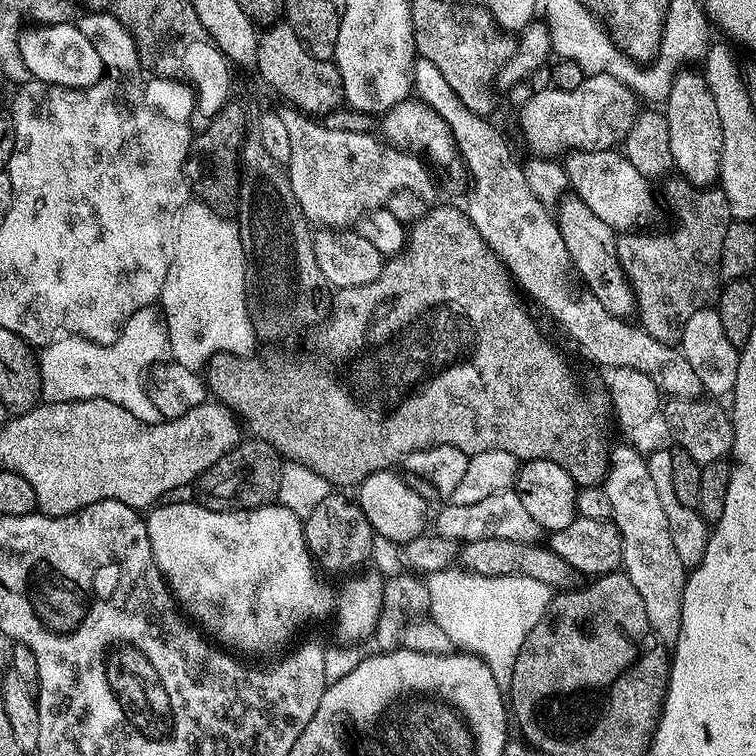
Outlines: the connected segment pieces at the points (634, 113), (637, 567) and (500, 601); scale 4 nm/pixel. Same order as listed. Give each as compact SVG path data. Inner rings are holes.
M606 74L585 75L578 90L545 86L541 92L534 93L520 108L520 126L525 140L540 158L565 150L606 152L623 145L626 134L636 125L641 108L636 93L630 86L618 82L618 78Z
M628 444L611 449L608 472L602 487L606 498L610 498L611 521L622 538L622 571L630 578L630 582L634 582L634 590L638 590L642 606L646 606L646 618L656 631L656 637L662 642L675 642L682 626L686 569L674 551L674 542L670 539L670 522L654 490L647 459L643 455L639 456Z
M449 566L427 577L431 600L428 614L449 635L455 647L484 659L500 690L506 692L513 681L514 662L517 661L530 630L547 616L554 595L553 585L529 576L478 576L467 570L456 572L454 569L455 567Z

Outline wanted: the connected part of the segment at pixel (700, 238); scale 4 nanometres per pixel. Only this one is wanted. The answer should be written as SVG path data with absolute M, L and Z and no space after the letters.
M679 174L669 175L663 184L664 204L672 215L672 229L669 232L628 230L617 235L616 245L622 270L636 295L643 330L658 342L676 346L687 320L717 299L722 284L722 241L734 221L730 202L720 187L700 187Z

